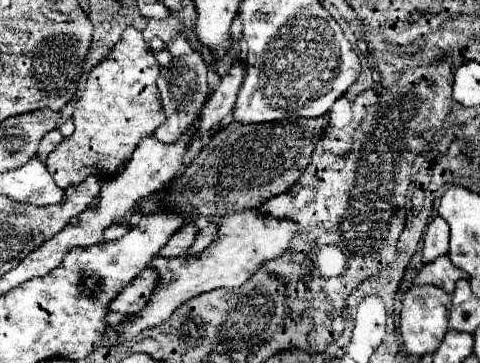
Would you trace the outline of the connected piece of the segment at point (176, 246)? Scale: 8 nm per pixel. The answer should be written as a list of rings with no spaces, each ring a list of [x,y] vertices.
[[[194,224],[182,226],[182,228],[168,240],[168,244],[160,250],[160,254],[166,256],[166,258],[170,258],[170,256],[188,256],[188,250],[190,250],[190,246],[194,244],[196,234],[198,234],[198,228],[196,228]]]

